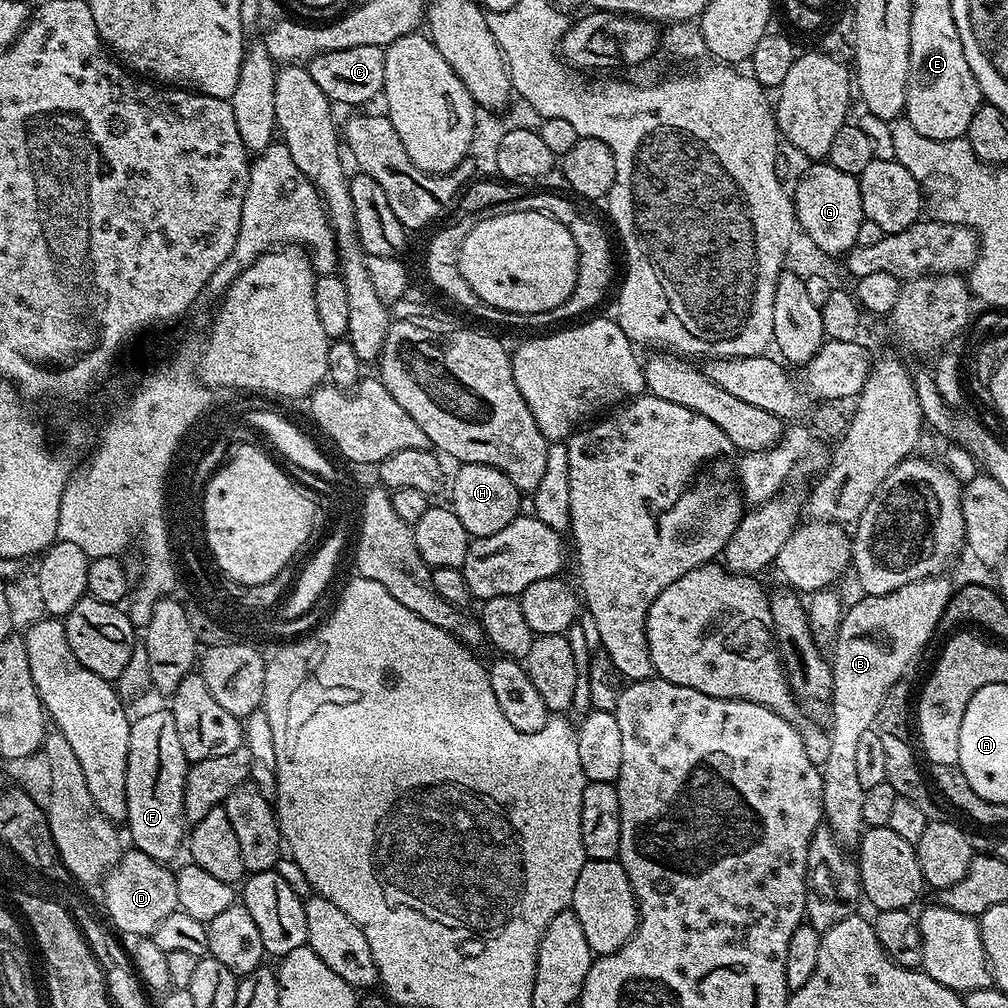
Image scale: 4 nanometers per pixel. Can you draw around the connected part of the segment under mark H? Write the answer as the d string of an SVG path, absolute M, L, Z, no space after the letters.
M460 464L457 469L457 472L453 476L451 473L450 476L450 507L454 514L458 514L462 526L466 526L469 537L498 534L498 530L510 526L510 522L521 515L522 493L506 474L502 474L502 470L485 464Z

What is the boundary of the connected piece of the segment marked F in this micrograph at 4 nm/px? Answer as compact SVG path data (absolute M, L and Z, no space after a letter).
M171 711L148 712L132 720L126 762L126 827L135 851L161 862L172 862L180 843L185 843L184 795L189 767Z

